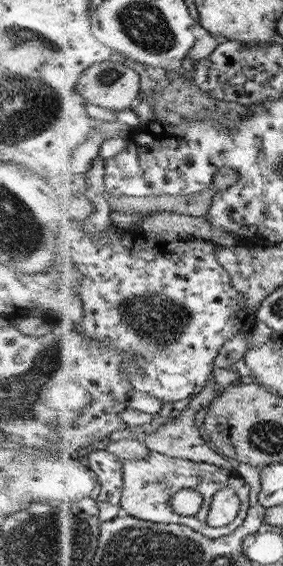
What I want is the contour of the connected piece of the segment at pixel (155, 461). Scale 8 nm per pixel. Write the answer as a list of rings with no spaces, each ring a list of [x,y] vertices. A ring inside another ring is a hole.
[[[151,451],[146,459],[123,459],[124,461],[124,495],[122,498],[125,514],[165,524],[187,525],[201,534],[209,535],[211,540],[225,538],[233,534],[247,520],[252,509],[252,486],[231,467],[219,466],[217,463],[184,459],[163,454],[161,451]],[[227,487],[235,487],[242,498],[240,515],[227,526],[215,528],[210,525],[209,515],[215,495]],[[186,488],[193,488],[204,494],[205,502],[201,514],[182,515],[172,505],[172,498]]]

